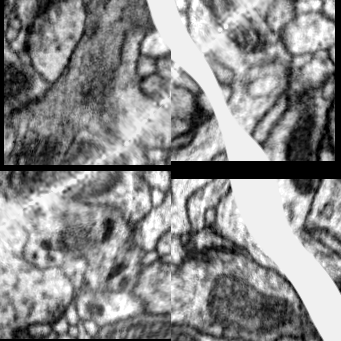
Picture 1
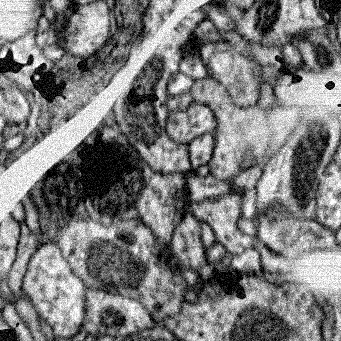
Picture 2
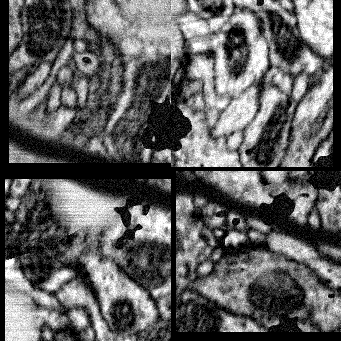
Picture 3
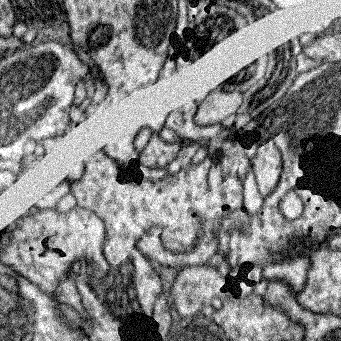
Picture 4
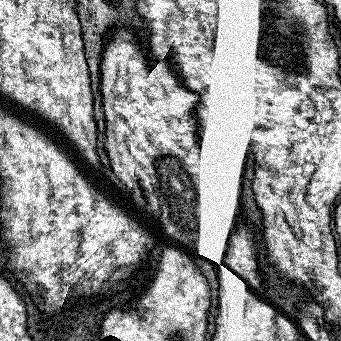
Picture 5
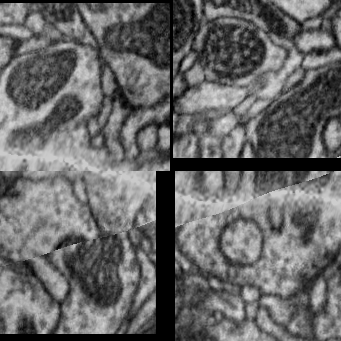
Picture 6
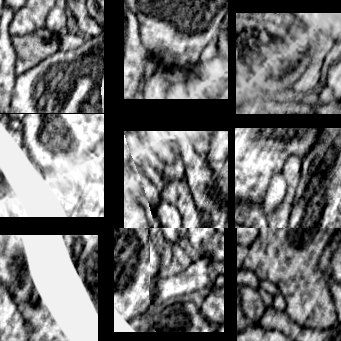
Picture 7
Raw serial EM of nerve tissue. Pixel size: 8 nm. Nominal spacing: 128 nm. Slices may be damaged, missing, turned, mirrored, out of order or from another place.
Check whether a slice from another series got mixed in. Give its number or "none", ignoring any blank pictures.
5

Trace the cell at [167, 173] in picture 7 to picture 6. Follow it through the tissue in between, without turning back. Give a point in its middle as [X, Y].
[117, 120]

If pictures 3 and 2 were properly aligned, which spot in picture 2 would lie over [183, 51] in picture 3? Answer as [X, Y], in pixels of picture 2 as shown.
[213, 23]

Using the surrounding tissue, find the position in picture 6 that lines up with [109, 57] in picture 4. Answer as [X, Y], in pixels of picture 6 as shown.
[123, 69]

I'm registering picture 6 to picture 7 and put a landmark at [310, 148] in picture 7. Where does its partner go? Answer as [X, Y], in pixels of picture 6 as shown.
[269, 147]

